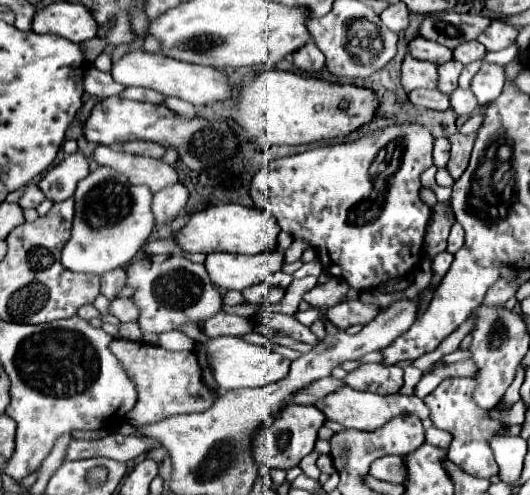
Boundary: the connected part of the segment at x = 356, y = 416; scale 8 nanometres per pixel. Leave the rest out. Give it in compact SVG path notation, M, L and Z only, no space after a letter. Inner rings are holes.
M345 386L345 390L337 390L337 394L329 394L329 398L321 398L321 402L317 402L317 408L329 420L339 422L345 428L355 428L355 430L375 430L375 428L383 426L385 422L389 422L391 416L405 414L405 412L415 414L421 420L429 418L429 406L417 396L403 396L403 394L381 396L381 394L373 394L373 392L359 392L349 386Z

